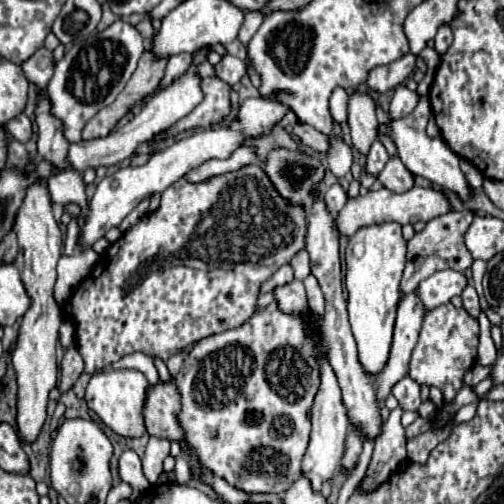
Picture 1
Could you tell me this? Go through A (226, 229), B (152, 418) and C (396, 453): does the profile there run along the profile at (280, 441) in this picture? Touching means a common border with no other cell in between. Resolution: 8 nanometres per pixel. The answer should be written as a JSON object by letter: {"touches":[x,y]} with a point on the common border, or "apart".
{"A":{"touches":[225,330]},"B":{"touches":[180,409]},"C":"apart"}

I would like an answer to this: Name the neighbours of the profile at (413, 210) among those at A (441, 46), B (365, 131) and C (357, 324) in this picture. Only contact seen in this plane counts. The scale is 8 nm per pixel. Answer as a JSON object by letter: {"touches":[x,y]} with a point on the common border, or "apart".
{"A":"apart","B":"apart","C":{"touches":[377,224]}}

